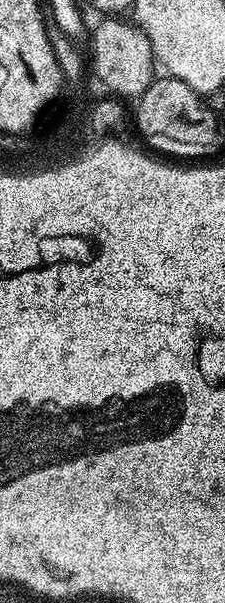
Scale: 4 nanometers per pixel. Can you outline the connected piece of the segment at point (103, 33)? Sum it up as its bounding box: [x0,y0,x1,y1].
[89,17,157,97]

